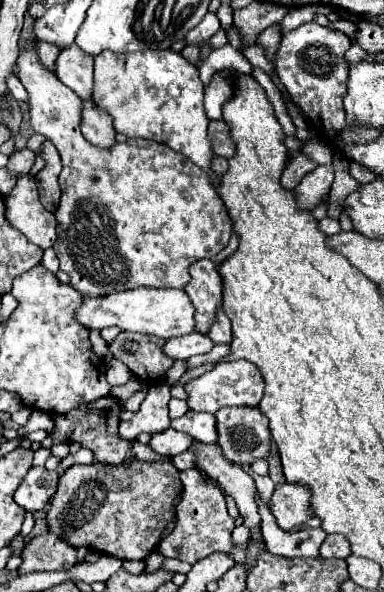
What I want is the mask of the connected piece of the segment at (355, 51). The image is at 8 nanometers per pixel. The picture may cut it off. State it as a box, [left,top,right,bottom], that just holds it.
[346,42,368,66]

